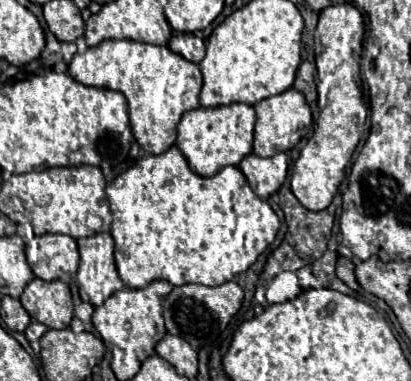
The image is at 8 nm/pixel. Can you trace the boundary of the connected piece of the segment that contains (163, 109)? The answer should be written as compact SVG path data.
M103 40L87 48L85 54L75 54L69 62L69 76L85 86L111 88L125 94L129 104L129 120L135 140L149 154L163 154L175 144L177 124L187 110L199 106L201 70L197 64L169 50L135 40Z

